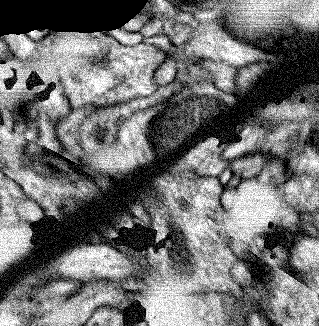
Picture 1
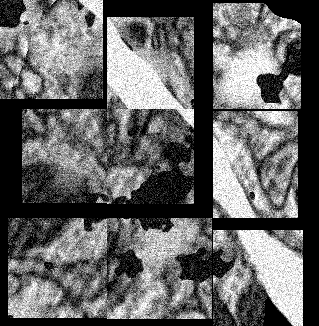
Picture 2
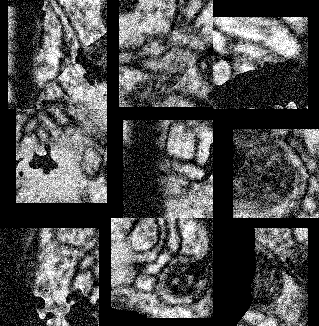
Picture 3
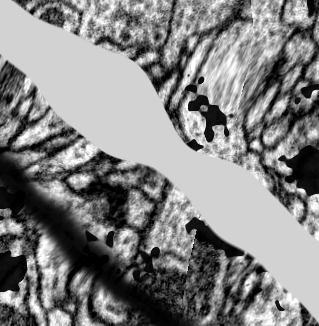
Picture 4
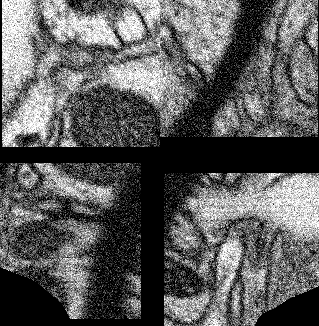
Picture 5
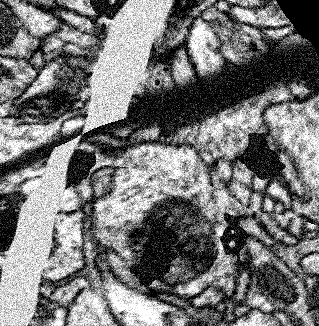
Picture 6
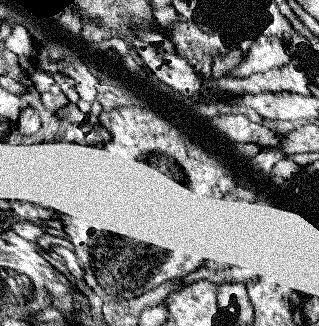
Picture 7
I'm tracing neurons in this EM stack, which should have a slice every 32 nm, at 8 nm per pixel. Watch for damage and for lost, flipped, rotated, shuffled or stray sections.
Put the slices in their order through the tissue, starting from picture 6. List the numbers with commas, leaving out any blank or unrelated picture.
6, 5, 3, 7, 2, 1, 4

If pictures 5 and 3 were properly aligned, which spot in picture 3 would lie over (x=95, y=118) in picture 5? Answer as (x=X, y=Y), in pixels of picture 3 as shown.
(x=261, y=166)

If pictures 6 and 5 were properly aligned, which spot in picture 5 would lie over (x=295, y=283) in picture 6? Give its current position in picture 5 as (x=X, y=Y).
(x=48, y=259)

